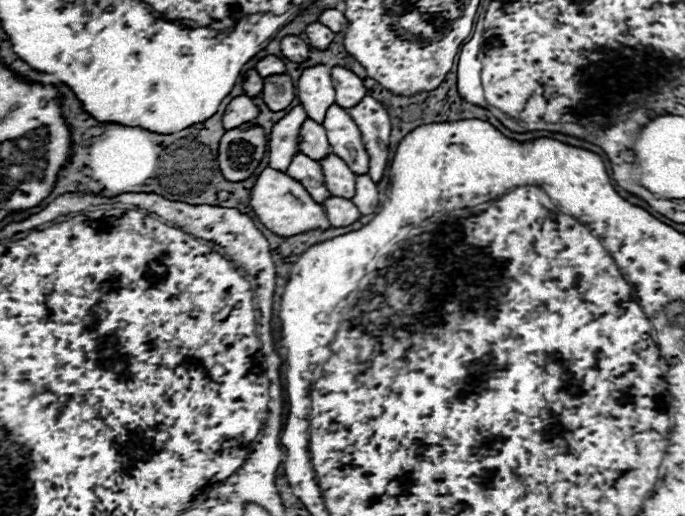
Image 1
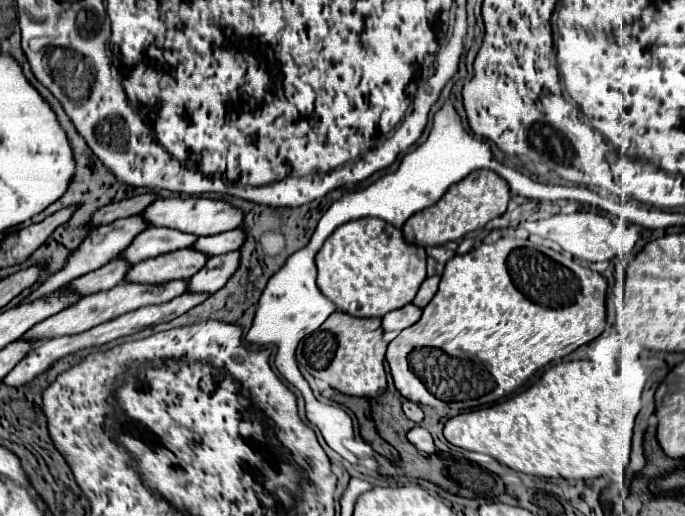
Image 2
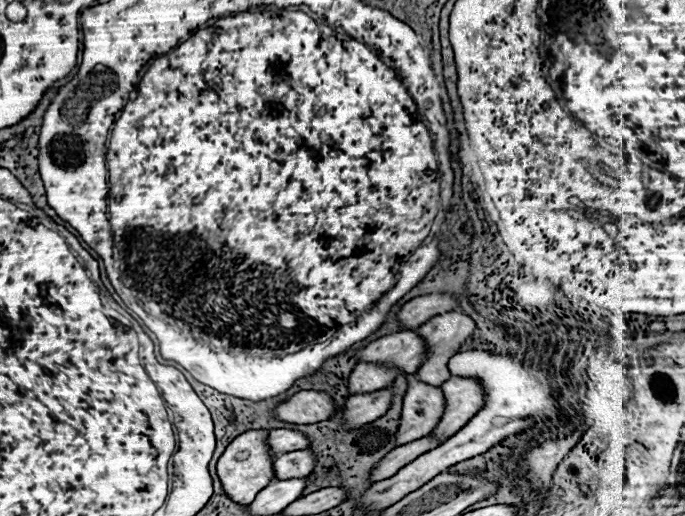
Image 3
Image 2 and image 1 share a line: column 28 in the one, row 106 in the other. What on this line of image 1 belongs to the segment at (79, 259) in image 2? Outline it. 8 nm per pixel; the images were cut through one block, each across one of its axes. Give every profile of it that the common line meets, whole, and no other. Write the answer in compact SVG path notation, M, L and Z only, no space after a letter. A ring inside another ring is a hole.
M294 106L282 120L278 120L268 134L268 162L270 168L286 172L292 156L298 152L298 130L306 120L306 112L302 106Z

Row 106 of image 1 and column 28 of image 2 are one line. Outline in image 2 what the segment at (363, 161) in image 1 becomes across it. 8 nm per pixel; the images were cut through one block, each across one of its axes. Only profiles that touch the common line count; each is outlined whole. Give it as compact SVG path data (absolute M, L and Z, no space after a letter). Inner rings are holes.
M174 280L174 282L166 282L164 286L146 286L146 284L132 284L132 282L122 282L106 292L96 292L92 296L84 296L82 300L74 302L72 306L60 310L58 314L46 318L46 322L38 322L36 326L32 326L22 338L28 342L42 342L42 340L50 340L50 338L58 338L58 336L72 336L72 334L80 334L86 332L98 324L104 324L108 320L114 320L126 312L138 310L142 306L152 306L152 304L164 304L170 302L172 298L184 294L186 290L186 280Z

